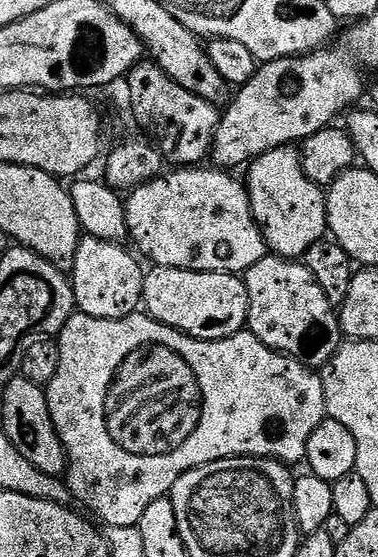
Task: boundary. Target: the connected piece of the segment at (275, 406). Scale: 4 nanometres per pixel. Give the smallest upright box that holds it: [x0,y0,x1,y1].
[46,314,327,528]

